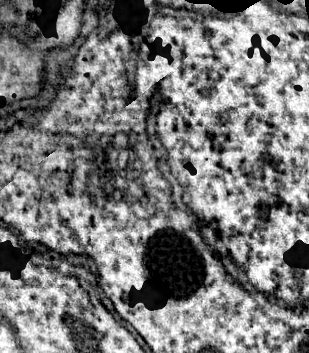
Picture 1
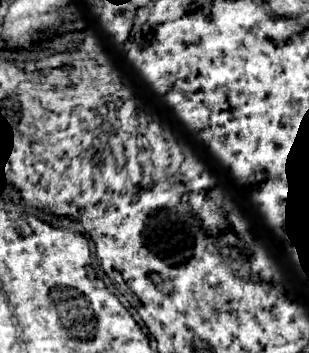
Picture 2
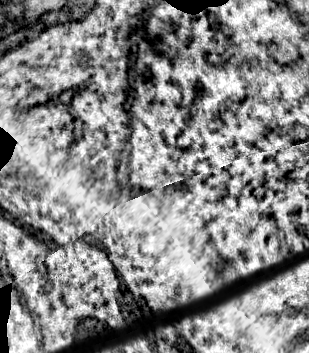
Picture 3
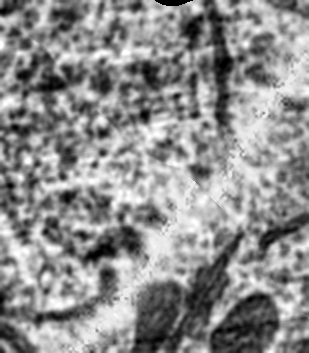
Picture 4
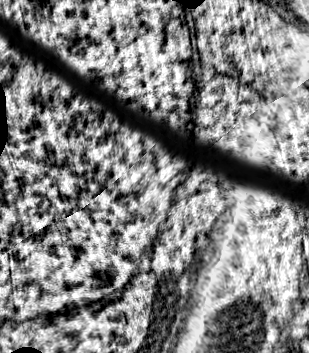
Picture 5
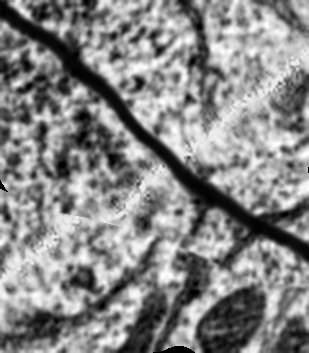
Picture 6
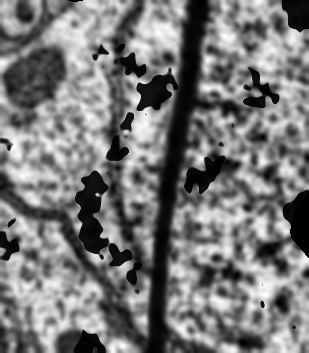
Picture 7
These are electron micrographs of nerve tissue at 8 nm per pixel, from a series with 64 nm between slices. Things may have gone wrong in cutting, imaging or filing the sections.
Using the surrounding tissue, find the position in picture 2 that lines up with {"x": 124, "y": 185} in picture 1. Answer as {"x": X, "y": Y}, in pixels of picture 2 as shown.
{"x": 134, "y": 144}

